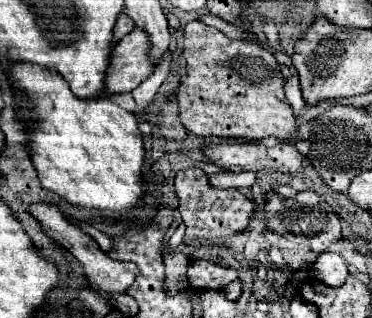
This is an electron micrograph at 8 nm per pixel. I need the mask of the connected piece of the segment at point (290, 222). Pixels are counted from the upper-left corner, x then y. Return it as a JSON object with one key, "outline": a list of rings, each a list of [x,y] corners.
{"outline":[[[299,191],[295,197],[281,197],[277,193],[271,193],[267,195],[267,205],[265,205],[265,211],[267,211],[267,229],[271,231],[277,231],[281,235],[295,235],[299,237],[299,241],[303,245],[309,245],[309,249],[313,253],[321,253],[321,251],[327,251],[329,245],[341,237],[341,223],[339,223],[339,217],[333,213],[333,209],[325,203],[323,197],[319,197],[317,193],[309,193],[309,191]]]}

